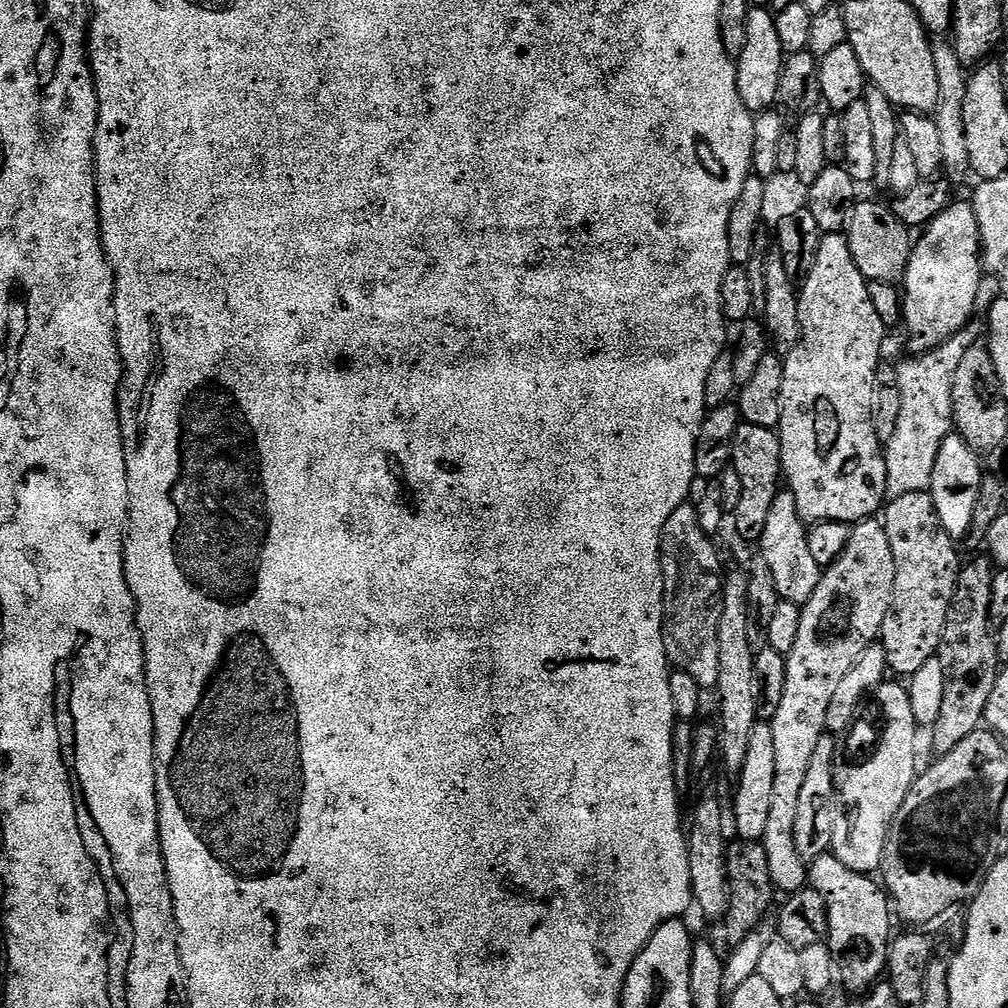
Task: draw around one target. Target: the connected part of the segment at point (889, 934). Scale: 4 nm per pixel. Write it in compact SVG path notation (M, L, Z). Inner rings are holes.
M831 854L820 856L818 859L811 861L810 864L810 887L818 890L818 894L822 894L822 898L826 898L826 910L828 911L828 939L826 943L828 949L832 952L833 958L838 962L838 977L842 980L848 992L852 994L863 994L869 988L874 987L875 984L881 983L882 977L888 971L888 950L891 948L894 939L894 931L892 932L892 916L894 920L894 912L890 907L890 897L887 891L877 881L876 885L872 880L875 879L871 875L850 870L850 866L846 866L837 856Z

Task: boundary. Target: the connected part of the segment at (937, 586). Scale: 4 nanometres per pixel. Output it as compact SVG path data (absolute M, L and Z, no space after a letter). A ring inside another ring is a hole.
M931 491L891 497L883 509L882 523L886 538L890 538L896 573L892 605L880 631L880 643L889 669L908 678L939 653L962 559L956 553L957 541L946 534L938 518Z

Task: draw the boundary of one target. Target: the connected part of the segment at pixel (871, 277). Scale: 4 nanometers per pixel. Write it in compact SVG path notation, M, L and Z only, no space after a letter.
M861 199L852 210L852 217L848 220L846 229L848 245L858 266L858 270L865 280L880 284L892 284L903 281L904 272L912 257L914 236L896 215L892 213L887 203L879 204L876 200Z

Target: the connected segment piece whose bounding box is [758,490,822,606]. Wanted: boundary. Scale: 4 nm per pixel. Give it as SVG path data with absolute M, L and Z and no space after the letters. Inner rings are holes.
M782 490L777 494L774 506L770 508L770 518L766 520L766 530L762 530L762 538L758 541L758 548L766 566L770 566L770 574L781 600L801 606L807 604L814 590L818 590L822 570L810 554L808 528L798 514L798 502L794 502L791 490Z

